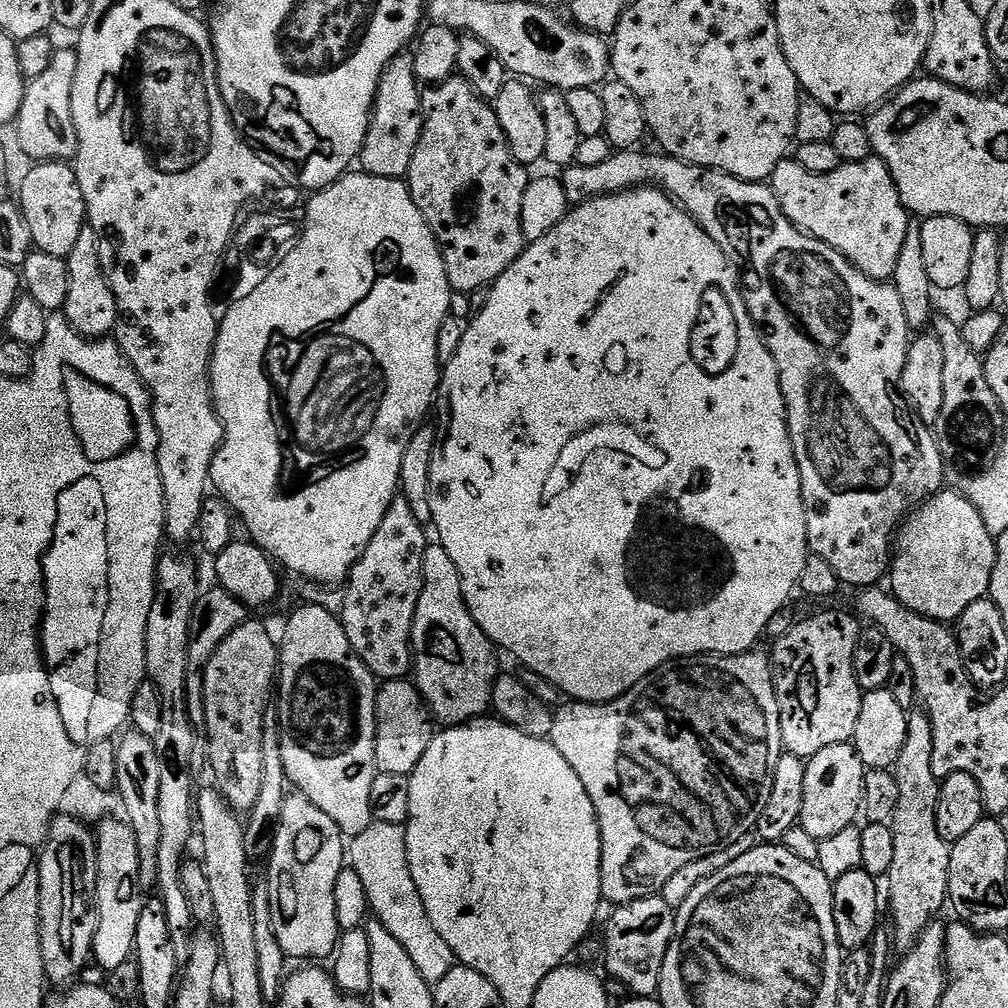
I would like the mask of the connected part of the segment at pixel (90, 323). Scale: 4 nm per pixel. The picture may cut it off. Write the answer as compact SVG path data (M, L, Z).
M90 226L78 234L78 243L67 256L70 270L70 298L62 309L62 315L72 323L72 328L85 338L108 338L116 331L120 319L120 311L108 279L104 277L104 267L100 261L100 243L96 231Z

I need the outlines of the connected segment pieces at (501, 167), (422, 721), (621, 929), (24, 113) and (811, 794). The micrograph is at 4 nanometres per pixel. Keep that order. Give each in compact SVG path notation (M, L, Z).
M453 74L441 84L429 87L423 93L425 114L424 129L420 135L418 146L414 150L414 162L410 162L410 170L406 177L406 183L410 194L414 198L414 202L418 206L418 210L422 210L422 214L426 218L426 222L430 226L430 230L436 236L436 241L440 243L440 249L444 255L444 265L446 265L446 274L453 292L467 292L476 294L476 291L487 289L498 277L500 277L506 269L515 262L526 247L526 241L522 234L522 194L526 194L526 186L530 179L529 169L525 165L519 164L512 156L512 151L508 145L506 134L502 130L502 126L498 120L498 114L495 107L489 101L483 100L479 93L476 92L474 86L459 74Z
M411 679L386 680L376 694L376 767L386 774L411 776L434 735L433 717Z
M663 895L647 896L629 904L619 905L606 926L602 939L602 961L620 984L629 988L636 998L652 998L660 991L662 966L676 929L676 912L664 901Z
M61 47L50 60L50 67L40 77L27 81L24 102L15 126L26 150L34 162L68 162L80 149L78 130L74 122L72 95L78 58L71 47Z
M851 743L838 746L826 746L826 750L818 750L818 754L807 757L804 765L806 770L806 790L802 790L802 814L799 827L806 830L815 840L830 838L830 834L838 834L838 830L846 830L857 823L864 803L864 763Z

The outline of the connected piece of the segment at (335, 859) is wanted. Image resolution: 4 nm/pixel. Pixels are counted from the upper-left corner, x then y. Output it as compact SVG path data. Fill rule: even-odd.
M293 791L284 800L282 818L276 828L275 844L266 866L273 930L287 959L329 959L335 953L341 930L335 911L334 887L345 864L346 840L334 818L330 818L330 814L322 814L322 810L318 810L318 806L310 802L310 798Z

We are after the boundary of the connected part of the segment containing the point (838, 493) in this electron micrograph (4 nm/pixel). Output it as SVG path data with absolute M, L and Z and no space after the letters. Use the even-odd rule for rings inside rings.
M616 150L613 151L610 158L606 158L606 162L602 162L598 166L582 166L575 163L563 169L562 179L569 205L585 204L586 201L599 196L628 192L632 188L645 186L659 188L660 191L668 193L680 207L686 209L696 219L696 224L702 226L702 230L706 230L706 234L710 234L710 238L714 238L714 242L718 242L721 250L729 258L734 258L735 263L743 269L742 287L748 313L751 314L752 321L762 333L764 342L778 366L780 389L784 395L784 406L788 418L788 433L792 439L792 449L796 455L802 482L802 502L806 510L806 530L808 531L808 547L811 555L822 558L822 562L828 563L830 570L834 570L834 574L840 579L841 585L849 584L850 587L856 588L855 590L867 590L879 585L880 579L883 576L885 579L886 573L889 571L890 557L894 552L894 533L901 527L902 521L913 509L945 487L944 467L946 467L946 461L943 454L940 453L940 446L936 443L933 429L916 417L900 387L900 379L908 357L910 329L906 313L902 310L902 301L898 299L898 290L890 282L875 280L862 274L862 270L854 267L841 252L826 246L826 242L822 242L818 238L808 236L798 226L790 223L778 198L772 193L771 187L767 183L739 180L733 176L725 176L722 172L713 172L711 168L699 168L693 164L687 164L685 160L674 160L667 154L655 156L652 152L640 151Z

